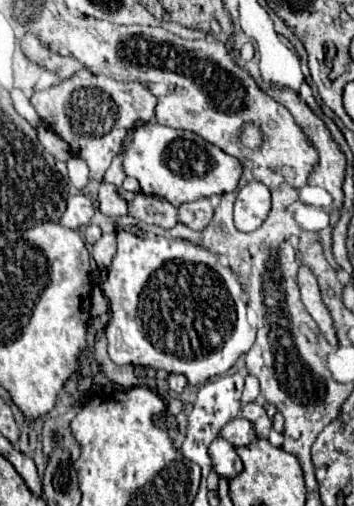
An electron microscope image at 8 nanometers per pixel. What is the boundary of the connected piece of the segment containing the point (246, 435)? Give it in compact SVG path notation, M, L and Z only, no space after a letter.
M238 417L234 419L232 423L224 425L224 431L220 433L220 437L226 437L232 445L236 447L242 447L242 445L248 445L252 443L254 439L258 439L256 435L256 429L254 429L254 423L244 419L244 417Z

